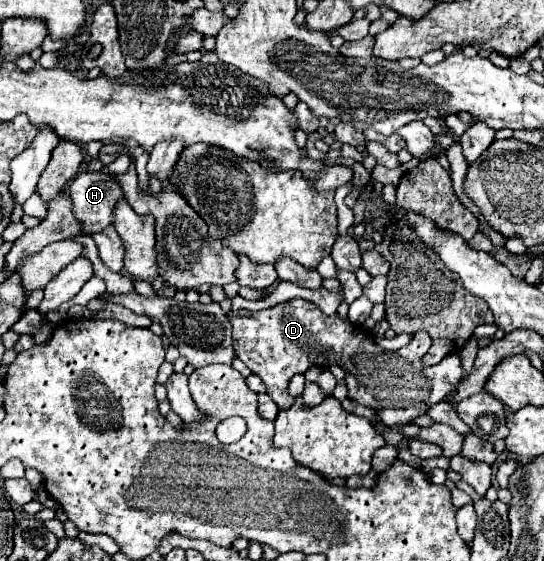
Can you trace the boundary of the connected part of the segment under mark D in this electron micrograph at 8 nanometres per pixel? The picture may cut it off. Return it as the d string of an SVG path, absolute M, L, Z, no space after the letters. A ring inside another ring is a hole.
M299 298L259 312L237 310L229 314L229 320L235 356L263 380L267 394L279 410L287 410L295 402L287 392L289 380L295 374L305 374L311 366L341 364L347 372L345 380L349 398L375 412L381 412L385 426L413 422L417 416L425 414L429 406L449 396L463 376L457 354L445 356L441 362L443 366L439 364L425 368L421 364L421 358L431 346L429 336L423 332L417 332L405 348L397 352L385 352L373 342L371 334L349 334L349 330L357 330L349 320L343 320L337 314L325 316L313 302ZM317 348L323 350L317 352Z

